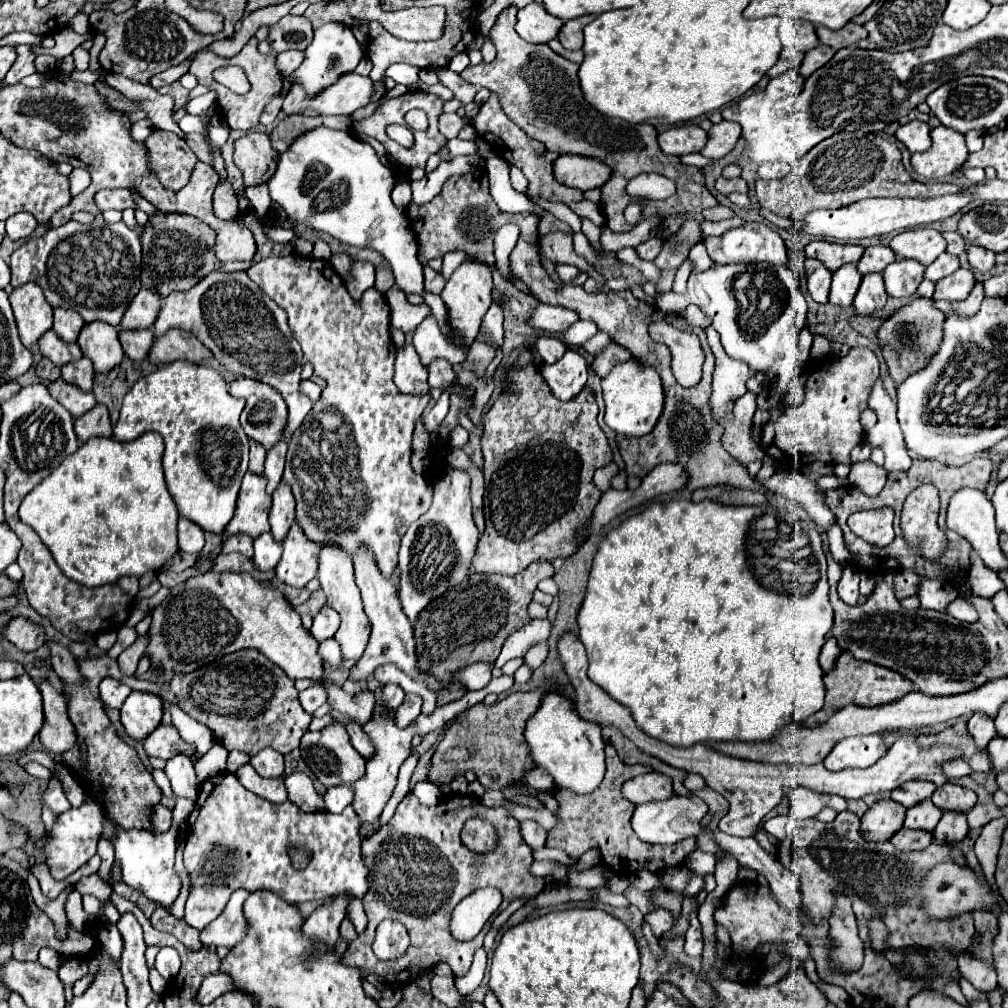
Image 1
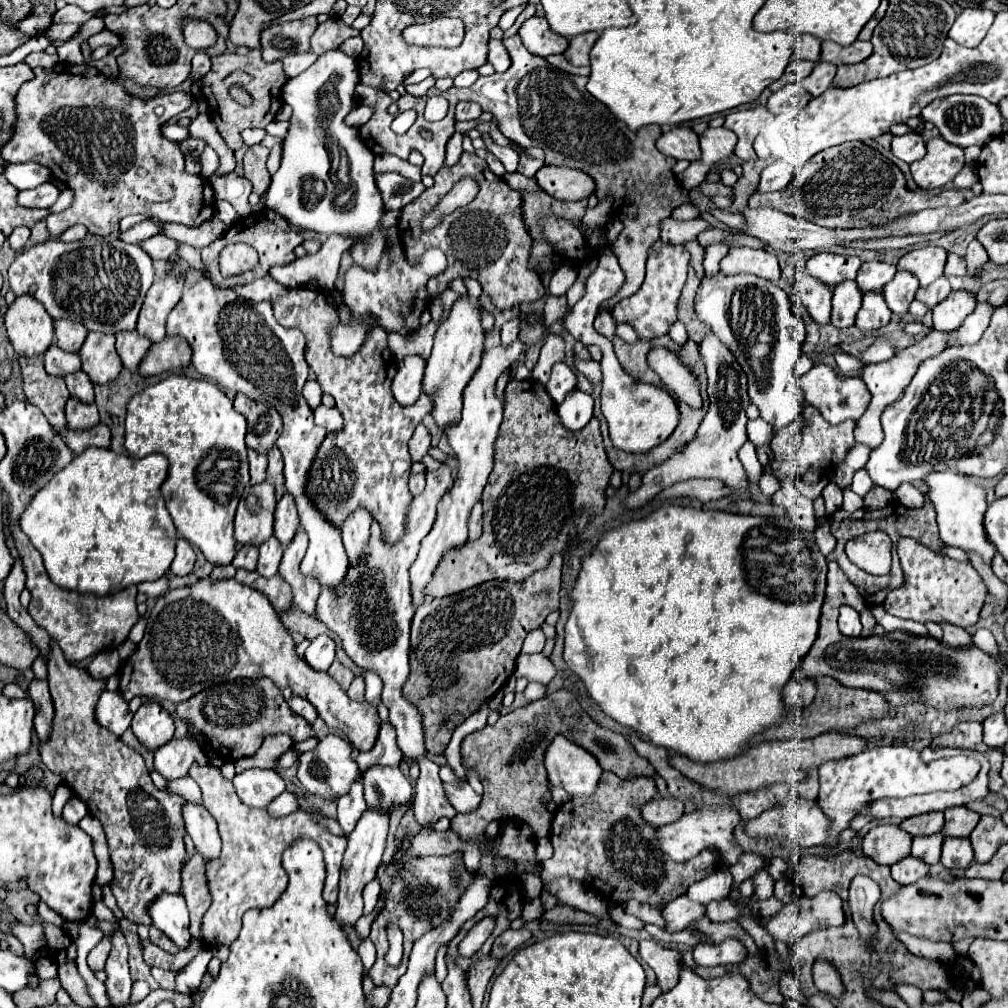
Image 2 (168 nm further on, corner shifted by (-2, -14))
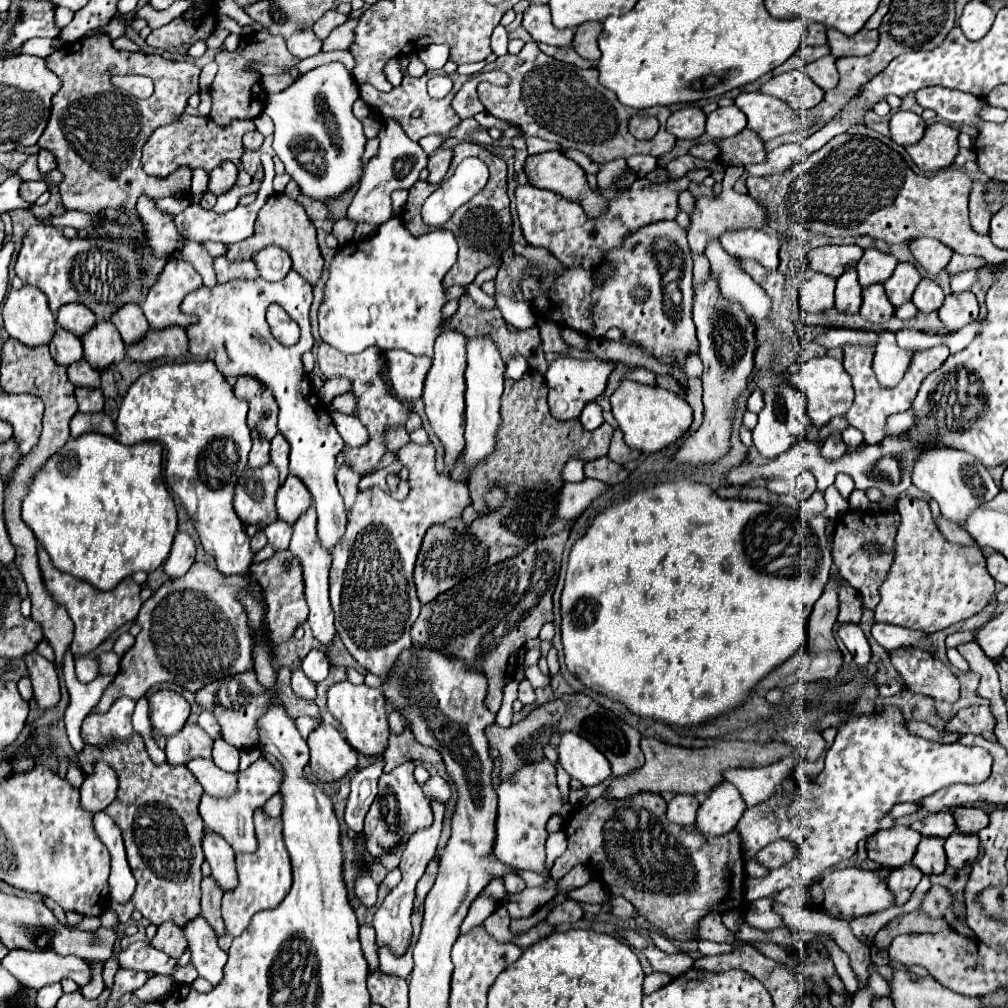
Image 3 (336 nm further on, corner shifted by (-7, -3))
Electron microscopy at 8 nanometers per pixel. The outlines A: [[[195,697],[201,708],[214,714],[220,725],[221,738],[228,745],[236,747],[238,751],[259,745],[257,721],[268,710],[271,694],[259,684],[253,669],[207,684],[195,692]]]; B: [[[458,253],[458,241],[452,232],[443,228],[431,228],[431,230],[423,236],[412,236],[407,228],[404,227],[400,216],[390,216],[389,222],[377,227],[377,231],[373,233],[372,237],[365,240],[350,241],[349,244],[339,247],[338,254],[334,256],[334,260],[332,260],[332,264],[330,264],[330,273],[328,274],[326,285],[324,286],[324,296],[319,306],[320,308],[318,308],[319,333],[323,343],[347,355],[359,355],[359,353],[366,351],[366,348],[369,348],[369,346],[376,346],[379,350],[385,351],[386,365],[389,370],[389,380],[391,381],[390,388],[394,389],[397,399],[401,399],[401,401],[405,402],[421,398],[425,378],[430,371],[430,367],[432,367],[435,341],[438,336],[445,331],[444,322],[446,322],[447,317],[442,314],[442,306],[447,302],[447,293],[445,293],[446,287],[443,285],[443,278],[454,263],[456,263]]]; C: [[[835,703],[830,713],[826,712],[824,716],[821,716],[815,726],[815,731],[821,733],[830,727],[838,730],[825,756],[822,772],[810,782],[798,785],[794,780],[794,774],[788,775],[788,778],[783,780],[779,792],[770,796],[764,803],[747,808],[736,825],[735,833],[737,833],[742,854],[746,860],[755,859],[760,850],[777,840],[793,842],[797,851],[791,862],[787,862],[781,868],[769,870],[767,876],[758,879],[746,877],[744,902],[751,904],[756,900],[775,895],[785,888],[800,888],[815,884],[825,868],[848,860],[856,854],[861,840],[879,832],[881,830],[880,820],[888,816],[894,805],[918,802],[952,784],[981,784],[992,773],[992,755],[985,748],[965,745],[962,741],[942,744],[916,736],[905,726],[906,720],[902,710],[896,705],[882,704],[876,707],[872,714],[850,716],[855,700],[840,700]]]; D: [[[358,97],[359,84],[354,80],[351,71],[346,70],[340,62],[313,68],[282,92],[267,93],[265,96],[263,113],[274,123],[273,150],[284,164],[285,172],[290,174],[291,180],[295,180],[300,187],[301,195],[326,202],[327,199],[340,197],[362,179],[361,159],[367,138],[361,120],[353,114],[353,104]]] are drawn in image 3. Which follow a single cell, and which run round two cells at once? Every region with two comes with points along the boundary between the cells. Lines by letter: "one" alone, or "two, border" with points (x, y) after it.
A: one
B: two, border (385, 351), (392, 348), (400, 348), (414, 355), (426, 355), (431, 359)
C: one
D: one

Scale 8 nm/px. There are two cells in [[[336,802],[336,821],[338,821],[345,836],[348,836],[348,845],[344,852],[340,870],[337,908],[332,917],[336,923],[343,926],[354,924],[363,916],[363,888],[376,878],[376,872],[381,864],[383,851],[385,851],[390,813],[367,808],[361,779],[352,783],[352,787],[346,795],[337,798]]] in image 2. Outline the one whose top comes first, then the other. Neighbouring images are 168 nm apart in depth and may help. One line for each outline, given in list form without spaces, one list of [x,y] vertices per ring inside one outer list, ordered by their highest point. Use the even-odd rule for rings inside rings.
[[[356,780],[355,783],[352,783],[352,787],[346,795],[337,798],[336,802],[336,821],[338,821],[345,836],[349,836],[350,831],[355,828],[355,824],[367,808],[362,780]]]
[[[366,808],[357,824],[355,824],[355,828],[349,833],[348,845],[344,852],[340,870],[337,908],[335,909],[335,915],[332,916],[340,926],[354,924],[363,916],[363,888],[376,878],[376,872],[381,864],[386,846],[385,841],[387,841],[387,830],[389,830],[389,814],[382,810]]]

